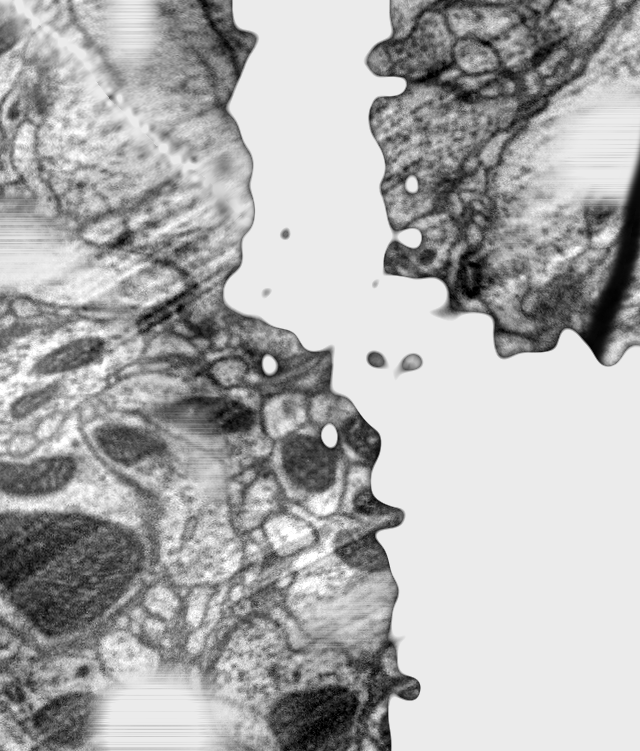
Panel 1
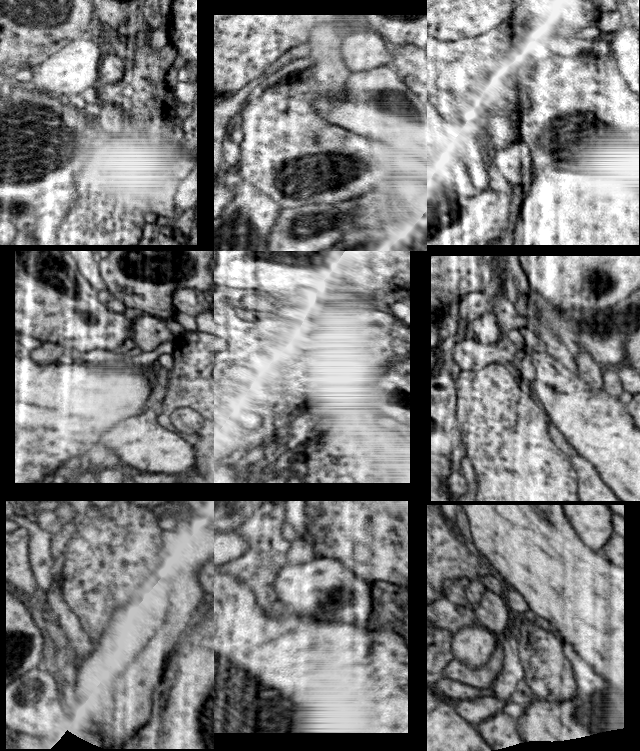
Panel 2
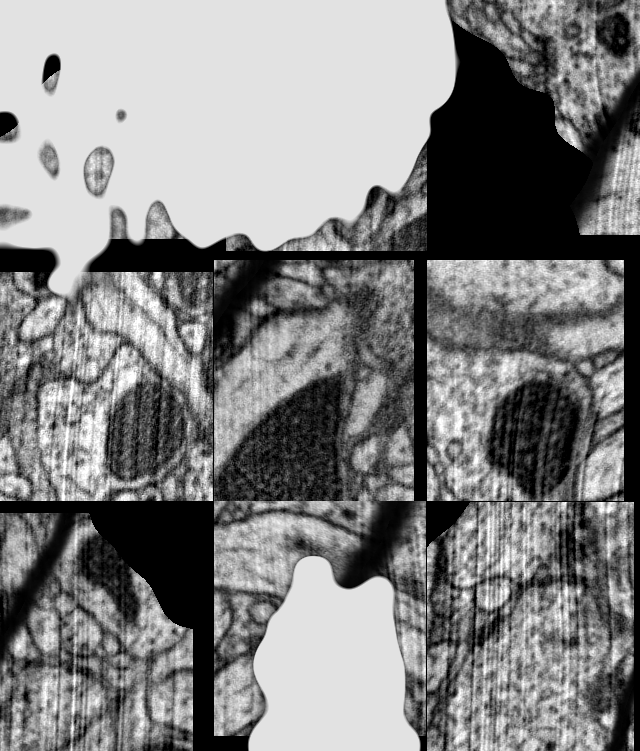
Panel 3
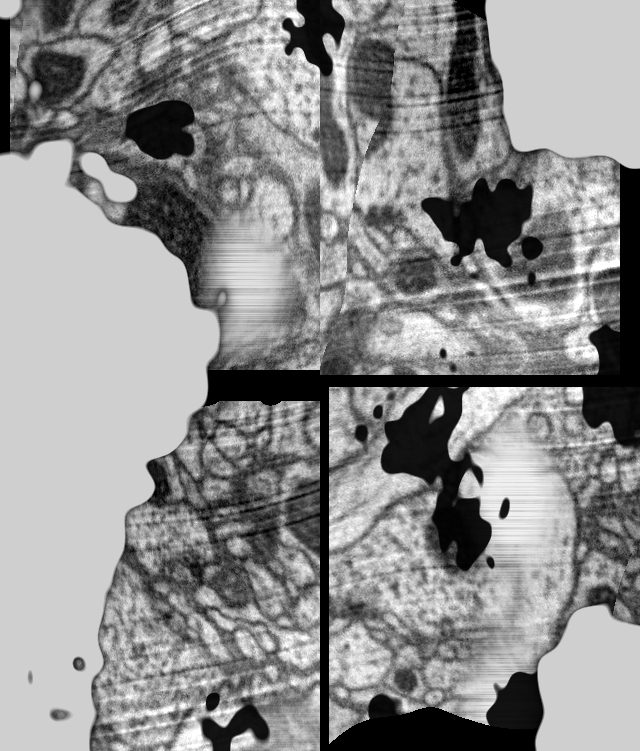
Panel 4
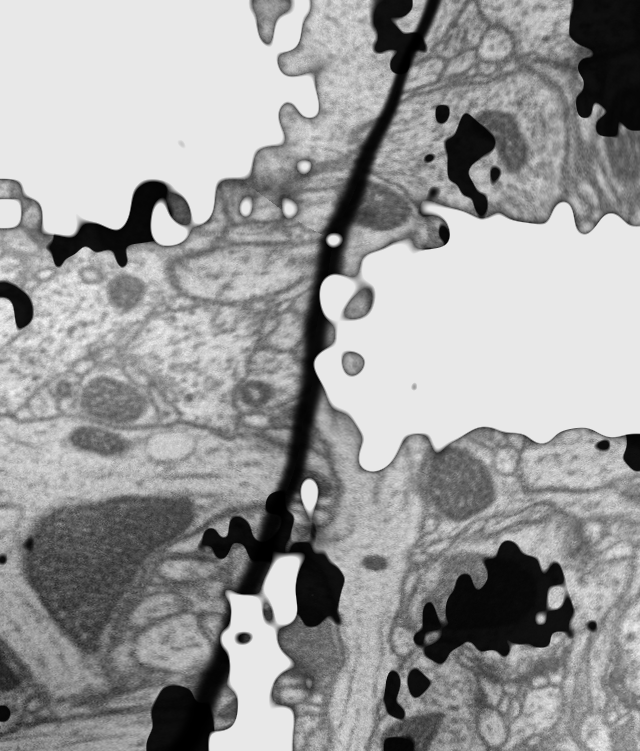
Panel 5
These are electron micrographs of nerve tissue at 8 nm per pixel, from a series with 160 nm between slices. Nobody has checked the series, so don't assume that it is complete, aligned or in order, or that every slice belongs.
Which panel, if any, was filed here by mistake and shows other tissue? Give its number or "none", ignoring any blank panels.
none

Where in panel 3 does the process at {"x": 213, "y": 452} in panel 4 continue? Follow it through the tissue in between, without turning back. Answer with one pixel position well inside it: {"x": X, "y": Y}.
{"x": 42, "y": 626}

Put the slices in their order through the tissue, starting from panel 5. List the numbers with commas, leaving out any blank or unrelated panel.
5, 3, 4, 1, 2

